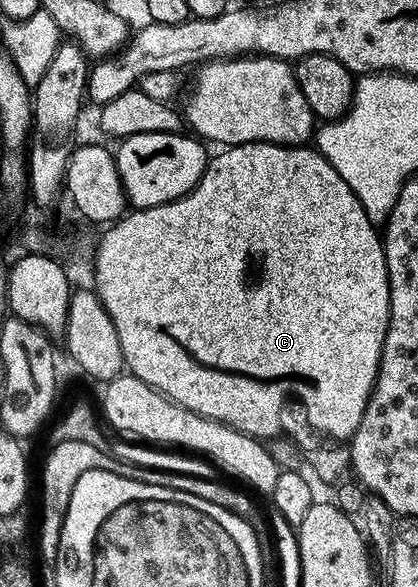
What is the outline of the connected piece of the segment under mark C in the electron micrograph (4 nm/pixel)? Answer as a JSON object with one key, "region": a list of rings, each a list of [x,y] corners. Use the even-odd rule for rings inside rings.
{"region":[[[248,142],[222,149],[208,159],[199,184],[179,200],[155,208],[134,209],[117,219],[95,246],[94,280],[97,299],[115,324],[128,373],[177,402],[183,408],[258,440],[278,437],[281,409],[294,398],[309,413],[309,422],[329,440],[349,440],[363,420],[367,400],[379,372],[383,344],[389,327],[389,273],[383,238],[368,219],[355,192],[328,160],[312,145],[280,146]]]}

